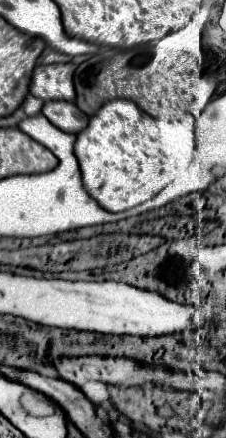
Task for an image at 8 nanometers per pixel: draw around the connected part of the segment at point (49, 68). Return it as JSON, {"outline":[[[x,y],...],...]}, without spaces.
{"outline":[[[73,63],[65,65],[39,65],[33,71],[31,79],[31,95],[43,99],[43,101],[75,101],[75,89],[73,89]]]}

